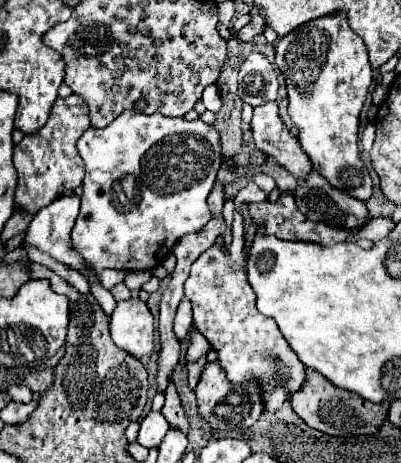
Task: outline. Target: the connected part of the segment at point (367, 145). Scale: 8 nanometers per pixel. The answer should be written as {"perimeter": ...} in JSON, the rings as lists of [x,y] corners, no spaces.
{"perimeter":[[[368,123],[363,131],[361,147],[364,151],[370,151],[373,147],[376,128],[374,123]]]}

